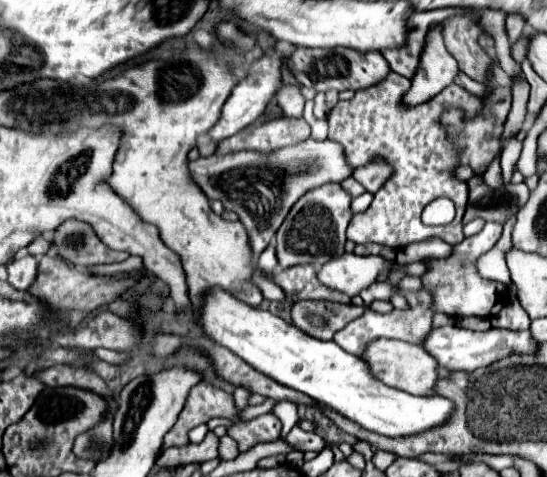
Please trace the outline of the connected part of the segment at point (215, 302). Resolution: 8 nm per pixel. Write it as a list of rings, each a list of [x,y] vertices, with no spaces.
[[[212,288],[200,308],[200,328],[220,346],[238,354],[254,370],[298,390],[312,400],[332,408],[344,418],[382,436],[414,436],[436,426],[444,426],[454,414],[454,402],[444,396],[412,396],[404,390],[386,386],[370,372],[368,362],[344,352],[336,342],[312,338],[268,310],[246,306],[228,292]]]

